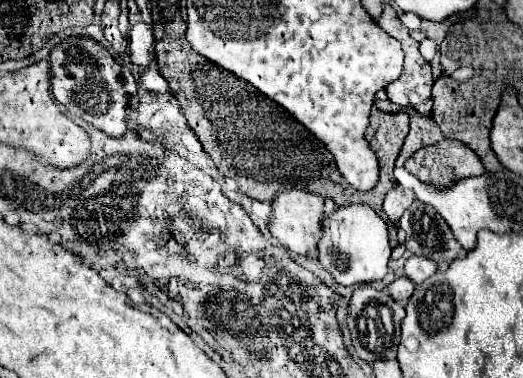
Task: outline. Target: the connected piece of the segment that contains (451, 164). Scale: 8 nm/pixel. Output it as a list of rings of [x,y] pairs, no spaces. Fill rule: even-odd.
[[[444,139],[442,143],[422,147],[404,163],[404,169],[438,187],[446,187],[458,179],[484,173],[478,155],[456,139]]]

